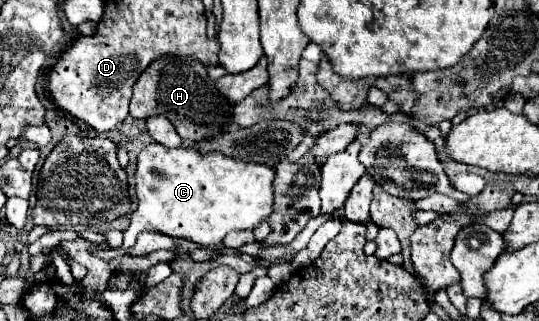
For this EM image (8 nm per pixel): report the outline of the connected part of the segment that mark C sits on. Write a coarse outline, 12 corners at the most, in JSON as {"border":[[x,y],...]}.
{"border":[[197,148],[137,158],[137,230],[217,246],[273,212],[275,170]]}

